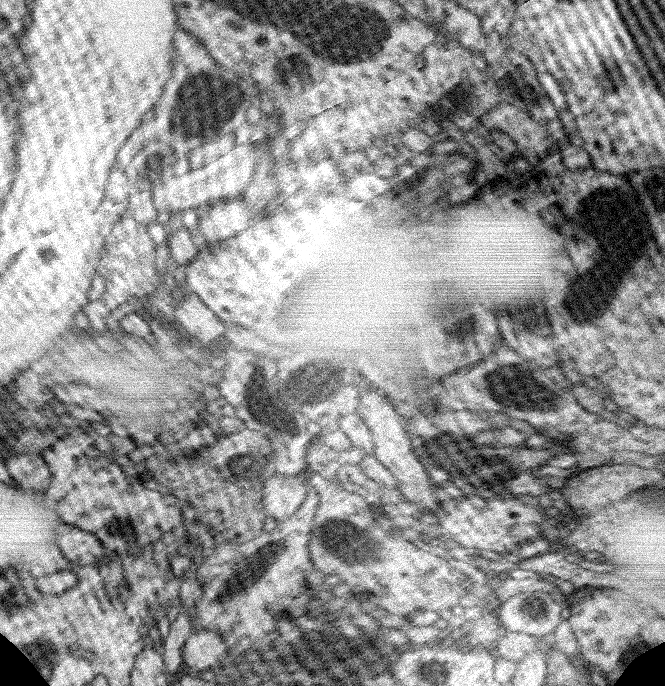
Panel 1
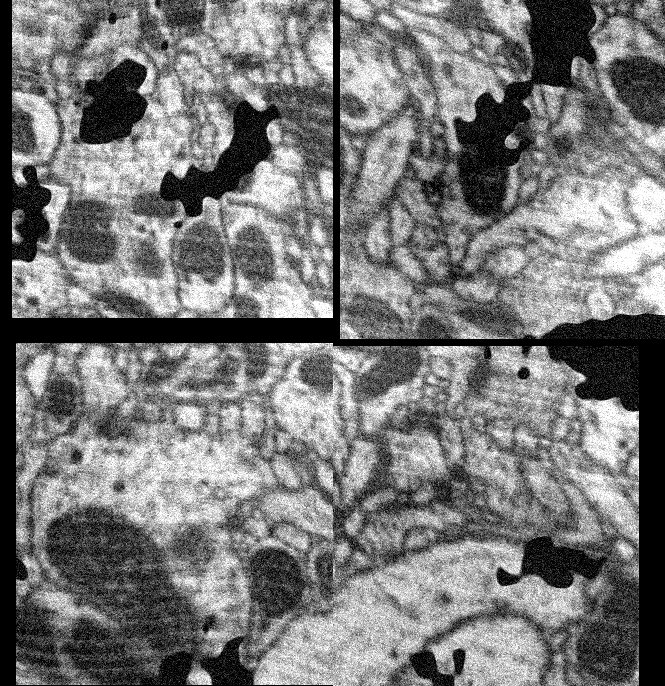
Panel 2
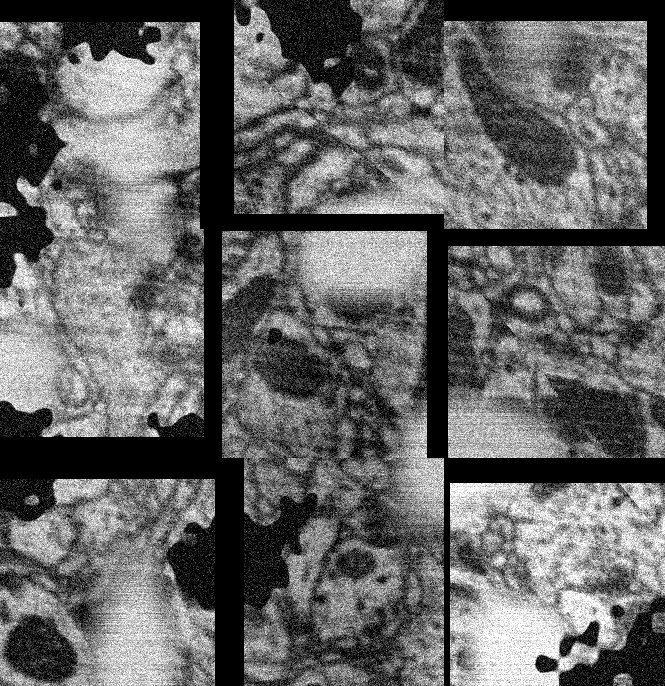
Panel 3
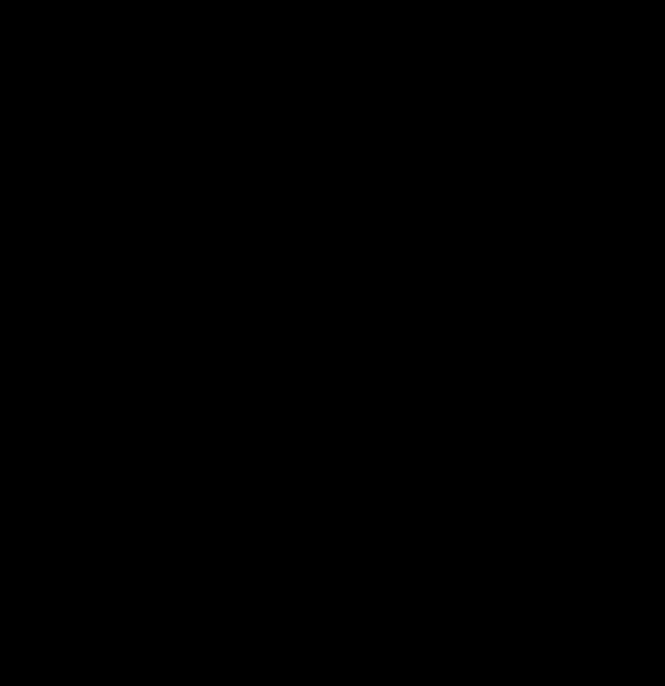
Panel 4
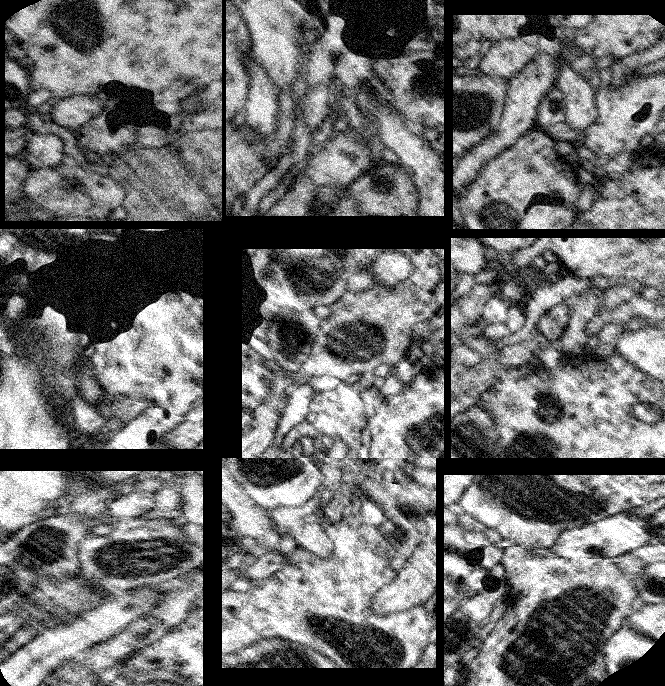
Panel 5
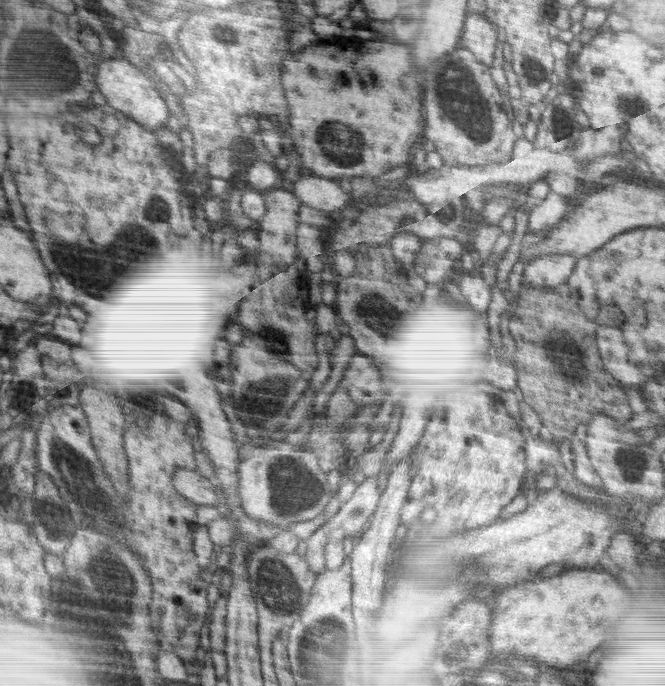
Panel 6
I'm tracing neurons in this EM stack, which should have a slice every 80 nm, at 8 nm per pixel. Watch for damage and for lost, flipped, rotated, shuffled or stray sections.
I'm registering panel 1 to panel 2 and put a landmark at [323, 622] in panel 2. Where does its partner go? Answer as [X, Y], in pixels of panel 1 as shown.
[139, 109]

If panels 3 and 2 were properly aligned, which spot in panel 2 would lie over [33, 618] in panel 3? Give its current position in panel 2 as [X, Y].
[654, 121]

